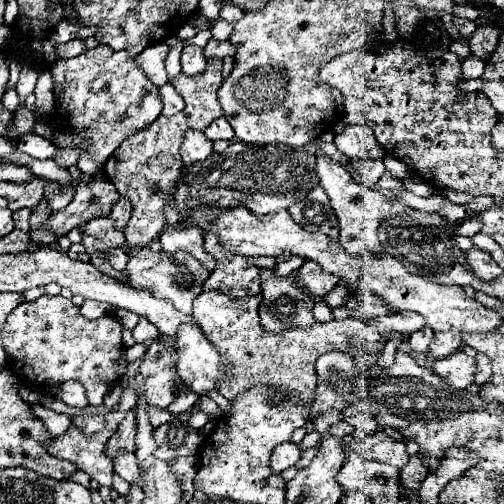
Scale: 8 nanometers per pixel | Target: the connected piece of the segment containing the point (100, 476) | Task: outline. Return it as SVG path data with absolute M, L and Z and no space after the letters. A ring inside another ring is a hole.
M108 412L108 414L106 414L106 426L104 426L100 432L92 434L92 436L84 436L78 426L70 424L64 434L52 438L52 440L46 444L46 450L48 450L48 454L52 454L54 458L74 462L80 470L84 470L84 472L86 472L92 480L96 480L100 486L112 488L112 474L114 474L114 472L112 472L112 460L106 456L106 444L108 444L108 440L110 440L110 436L116 432L116 428L118 428L118 424L120 424L120 420L122 420L124 416L126 416L126 412Z

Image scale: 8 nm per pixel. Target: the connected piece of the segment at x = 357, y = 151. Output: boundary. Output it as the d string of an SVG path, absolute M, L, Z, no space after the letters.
M346 126L340 134L336 134L334 144L340 152L344 152L350 160L356 158L382 158L384 150L380 148L372 128L364 126Z

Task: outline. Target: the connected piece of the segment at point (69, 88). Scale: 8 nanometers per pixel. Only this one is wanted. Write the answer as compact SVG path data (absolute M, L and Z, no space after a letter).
M98 46L86 50L80 56L68 60L56 60L52 66L54 78L54 112L52 122L64 124L64 132L70 136L82 136L82 144L72 144L58 148L54 162L62 168L78 164L78 156L88 152L92 160L102 168L112 152L134 132L150 126L162 112L162 102L158 88L150 84L140 72L134 58L128 52L112 50L108 46Z

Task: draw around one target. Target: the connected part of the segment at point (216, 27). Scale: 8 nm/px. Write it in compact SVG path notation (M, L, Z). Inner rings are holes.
M220 18L218 22L214 22L214 24L212 24L210 32L212 32L212 36L214 36L216 40L228 40L228 38L230 38L230 34L232 34L232 24Z

